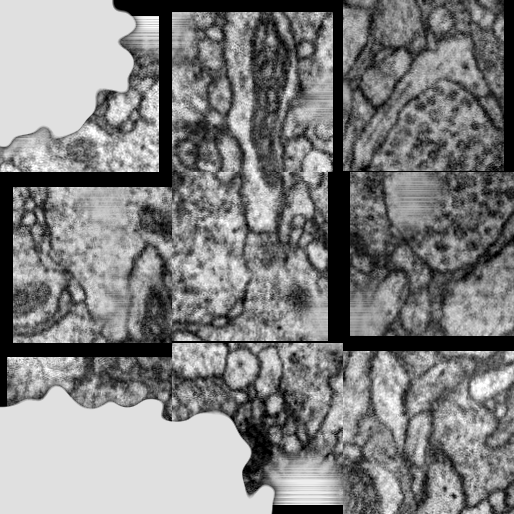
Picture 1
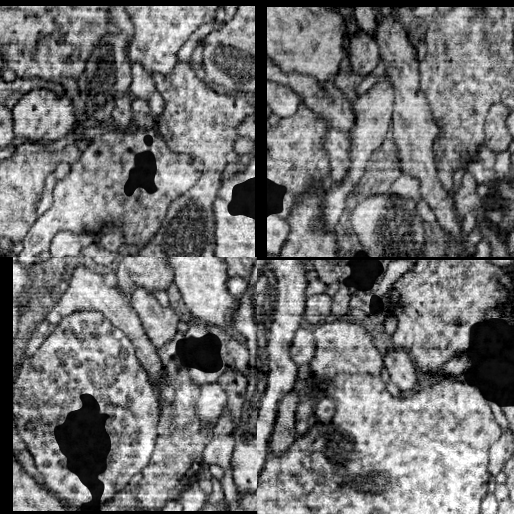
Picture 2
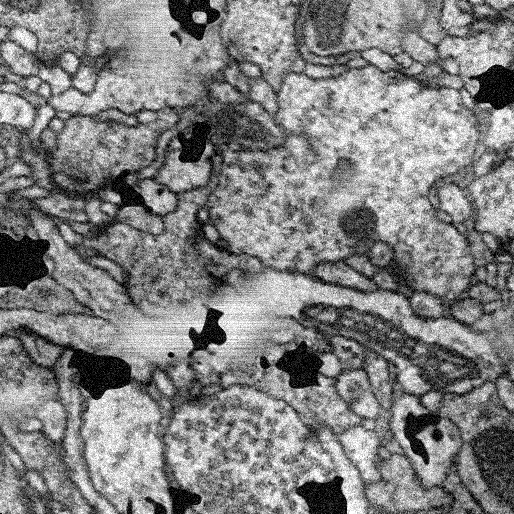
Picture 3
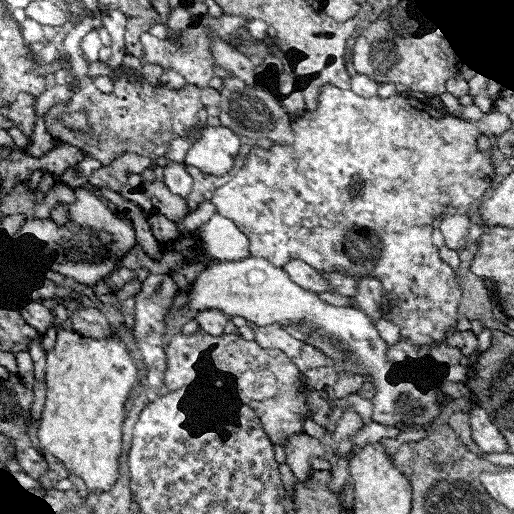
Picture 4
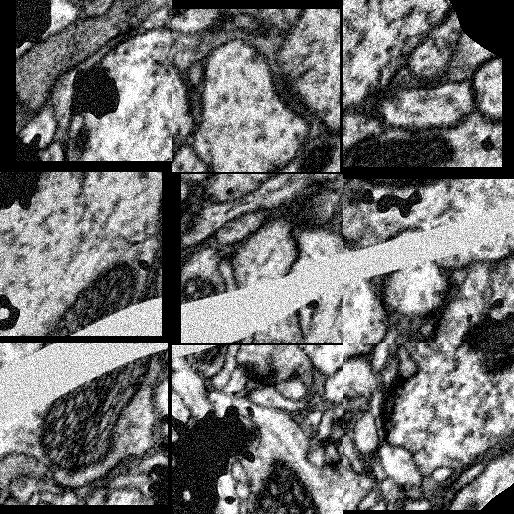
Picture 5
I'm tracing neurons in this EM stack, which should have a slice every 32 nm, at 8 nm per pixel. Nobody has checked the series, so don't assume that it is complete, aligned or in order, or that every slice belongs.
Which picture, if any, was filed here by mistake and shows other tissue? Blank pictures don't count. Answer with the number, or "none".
5

